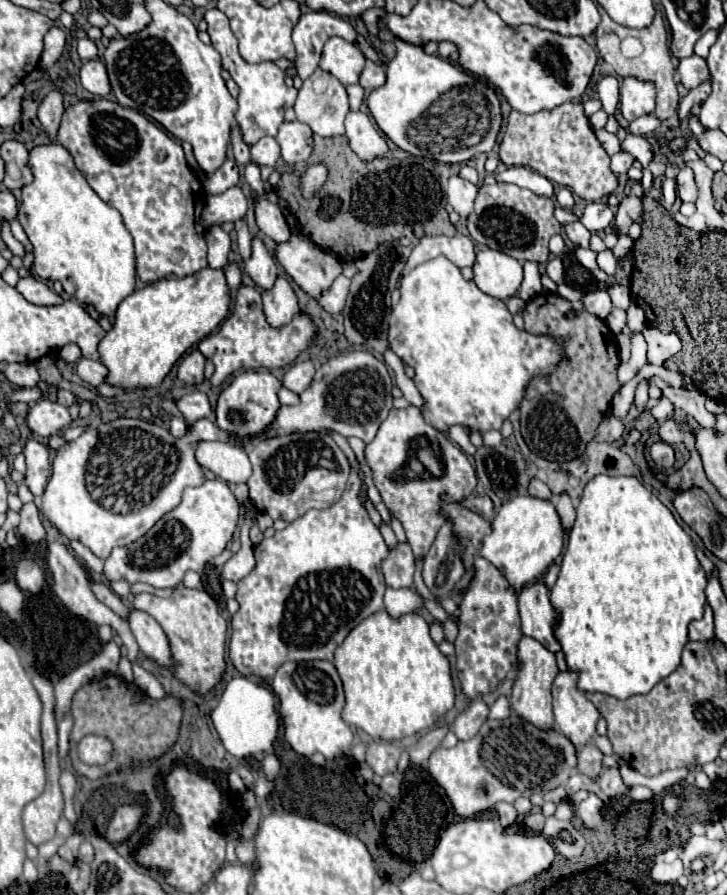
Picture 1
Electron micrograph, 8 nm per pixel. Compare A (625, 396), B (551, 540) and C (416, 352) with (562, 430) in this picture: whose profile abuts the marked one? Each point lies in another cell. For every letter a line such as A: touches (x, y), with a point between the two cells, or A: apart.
A: touches (612, 397)
B: apart
C: touches (548, 373)

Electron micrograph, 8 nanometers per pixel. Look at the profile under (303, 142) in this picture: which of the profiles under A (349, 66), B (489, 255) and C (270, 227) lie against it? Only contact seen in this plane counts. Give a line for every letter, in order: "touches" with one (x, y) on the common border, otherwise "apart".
A: apart
B: apart
C: apart

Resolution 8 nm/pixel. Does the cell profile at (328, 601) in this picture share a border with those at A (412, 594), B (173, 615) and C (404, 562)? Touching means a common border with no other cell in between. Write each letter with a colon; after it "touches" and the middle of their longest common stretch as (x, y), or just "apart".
A: touches (382, 598)
B: touches (227, 634)
C: touches (382, 571)

